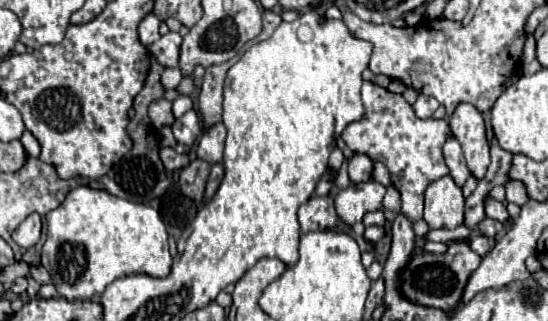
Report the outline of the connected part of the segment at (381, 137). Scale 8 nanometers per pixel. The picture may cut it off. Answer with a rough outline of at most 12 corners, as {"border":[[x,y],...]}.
{"border":[[363,82],[365,116],[341,138],[381,160],[411,222],[449,173],[445,120]]}

